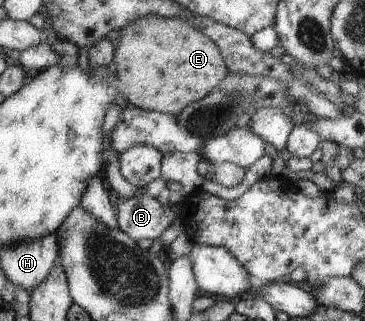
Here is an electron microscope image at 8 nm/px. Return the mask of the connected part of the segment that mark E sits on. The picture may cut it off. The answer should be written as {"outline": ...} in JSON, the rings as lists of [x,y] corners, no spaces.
{"outline":[[[147,16],[121,30],[112,69],[130,105],[177,116],[193,102],[206,98],[227,77],[229,66],[209,36],[183,18]]]}

